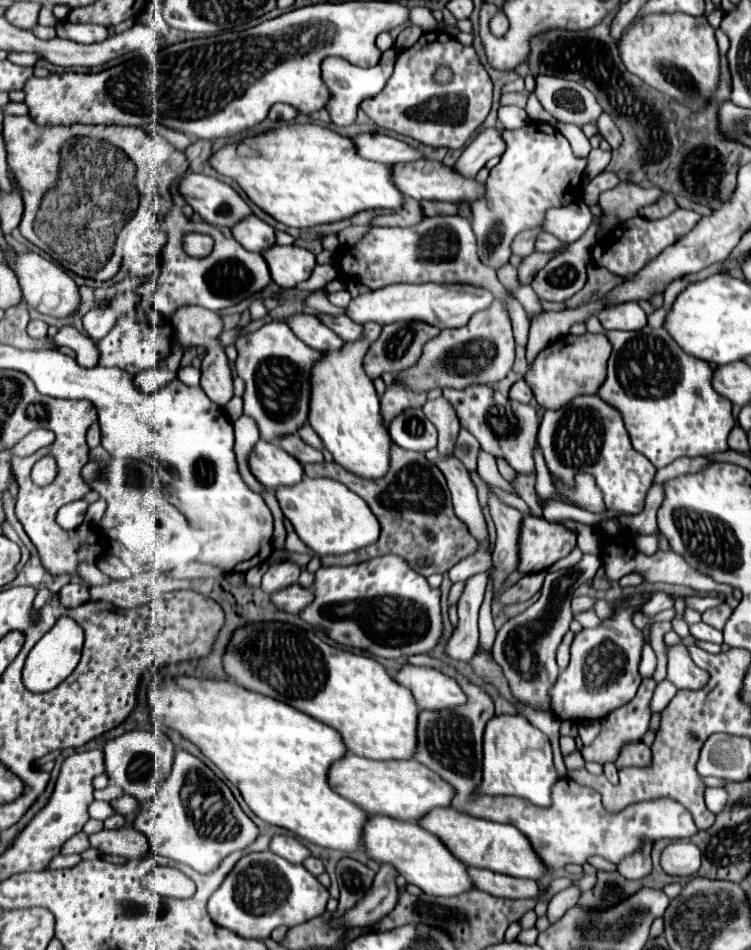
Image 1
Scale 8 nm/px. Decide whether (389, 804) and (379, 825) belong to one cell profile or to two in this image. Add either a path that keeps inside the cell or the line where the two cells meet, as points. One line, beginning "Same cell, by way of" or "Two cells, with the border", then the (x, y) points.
Two cells, with the border (367, 815), (377, 814), (389, 816), (389, 819), (398, 819), (403, 820), (405, 822), (418, 822)

